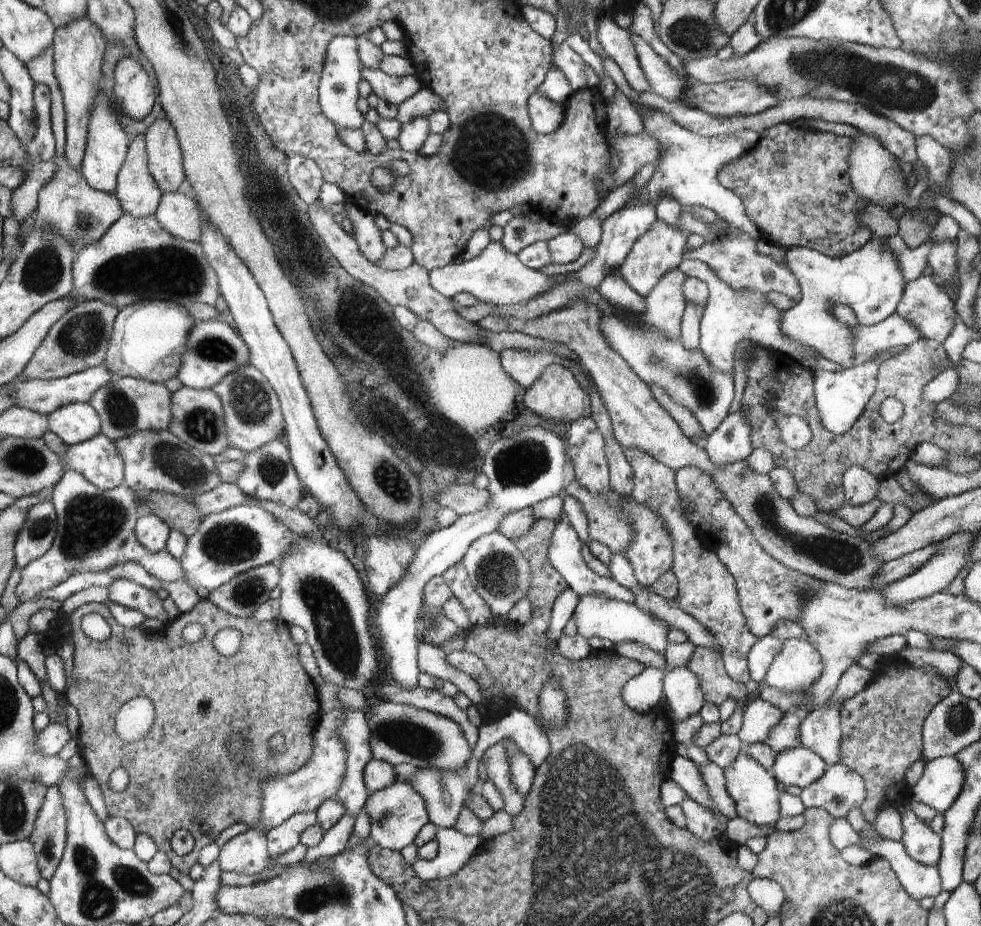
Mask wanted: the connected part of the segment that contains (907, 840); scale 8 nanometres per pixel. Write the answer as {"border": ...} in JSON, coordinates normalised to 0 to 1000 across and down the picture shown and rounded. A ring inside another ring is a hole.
{"border":[[[929,867],[917,868],[914,874],[919,887],[919,914],[934,931],[954,937],[959,925],[958,902],[937,886]]]}

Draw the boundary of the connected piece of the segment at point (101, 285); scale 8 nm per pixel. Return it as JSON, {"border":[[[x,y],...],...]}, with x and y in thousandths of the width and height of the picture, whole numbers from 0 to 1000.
{"border":[[[125,231],[102,258],[87,265],[75,276],[72,296],[74,313],[70,322],[75,327],[100,324],[120,334],[158,323],[183,330],[194,326],[218,330],[224,317],[220,296],[208,280],[203,261],[175,256],[160,242],[157,232],[136,235]]]}

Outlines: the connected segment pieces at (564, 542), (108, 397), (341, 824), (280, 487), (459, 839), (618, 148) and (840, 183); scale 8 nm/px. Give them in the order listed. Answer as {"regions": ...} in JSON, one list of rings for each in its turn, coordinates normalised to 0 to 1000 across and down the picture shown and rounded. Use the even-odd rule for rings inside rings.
{"regions":[[[[573,556],[567,565],[567,570],[563,575],[563,581],[561,581],[561,594],[559,594],[559,600],[563,611],[571,618],[573,624],[578,629],[578,633],[583,635],[589,644],[597,644],[597,641],[608,641],[608,644],[618,644],[622,648],[636,649],[639,651],[646,651],[647,644],[633,631],[630,631],[624,624],[616,624],[611,620],[608,620],[594,605],[592,597],[593,584],[590,582],[587,572],[581,568],[577,556]]],[[[113,404],[112,413],[94,425],[91,436],[102,451],[103,469],[112,476],[134,471],[140,465],[165,465],[171,463],[174,456],[174,424],[165,414]]],[[[351,878],[351,881],[330,900],[327,908],[320,916],[314,916],[312,931],[322,931],[324,927],[338,927],[351,919],[361,891],[361,881]]],[[[281,473],[265,482],[263,485],[251,488],[247,497],[249,508],[243,512],[242,525],[254,537],[265,541],[278,541],[300,549],[308,536],[308,523],[297,499],[295,485],[290,473]]],[[[465,895],[444,896],[448,921],[442,929],[422,934],[422,944],[435,951],[455,950],[469,942],[478,931],[491,906],[489,903],[475,903]]],[[[656,140],[652,145],[642,145],[642,147],[619,147],[620,158],[624,156],[626,164],[632,171],[632,179],[626,186],[613,185],[608,194],[603,194],[606,213],[609,217],[616,216],[626,203],[632,203],[659,177],[665,177],[671,183],[675,158],[673,153]]],[[[795,133],[776,144],[773,156],[740,176],[731,186],[732,197],[755,214],[760,233],[771,242],[779,258],[787,263],[804,268],[822,267],[853,280],[879,268],[889,253],[876,249],[874,233],[880,215],[869,205],[864,194],[864,168],[870,149],[848,144],[829,141],[807,133]],[[791,166],[799,166],[799,175],[791,175]]]]}

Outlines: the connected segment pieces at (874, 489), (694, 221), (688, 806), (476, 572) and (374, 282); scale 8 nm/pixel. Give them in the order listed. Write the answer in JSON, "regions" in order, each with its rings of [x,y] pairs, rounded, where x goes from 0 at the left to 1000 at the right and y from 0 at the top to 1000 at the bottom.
{"regions":[[[[869,503],[859,514],[861,541],[866,546],[879,546],[893,538],[895,533],[895,518],[885,508],[877,503]]],[[[699,227],[693,228],[693,235],[691,235],[691,242],[689,242],[689,244],[681,244],[681,242],[677,242],[675,238],[669,235],[667,242],[665,242],[665,246],[663,246],[659,253],[654,253],[654,255],[650,257],[650,261],[644,266],[640,279],[636,281],[636,285],[634,285],[634,289],[631,292],[632,298],[636,300],[636,305],[638,305],[648,317],[651,317],[654,322],[663,320],[663,313],[671,307],[671,302],[673,302],[679,294],[689,292],[689,289],[693,287],[696,280],[695,273],[698,268],[698,262],[705,252],[717,255],[717,257],[719,256],[720,263],[735,258],[734,254],[730,252],[725,253],[722,243],[716,240],[714,233],[709,233],[709,231],[705,231],[705,229],[699,229]]],[[[697,864],[692,870],[698,879],[699,895],[701,895],[712,907],[724,907],[724,905],[735,904],[739,901],[734,896],[734,888],[732,883],[720,875],[718,870],[714,870],[707,864]]],[[[509,573],[501,579],[492,579],[480,587],[471,603],[471,609],[481,633],[497,652],[504,667],[516,668],[523,654],[538,644],[538,637],[542,633],[542,616],[538,605],[526,589]]],[[[325,216],[315,222],[314,231],[320,248],[334,267],[334,271],[347,284],[347,287],[365,305],[372,309],[379,309],[398,333],[413,330],[430,347],[438,348],[459,369],[492,373],[494,363],[492,356],[485,349],[476,348],[463,333],[461,323],[451,320],[438,306],[437,293],[422,283],[417,289],[408,293],[391,293],[383,289],[367,272],[361,255],[356,255],[347,243],[339,240],[340,231],[336,230]]]]}

